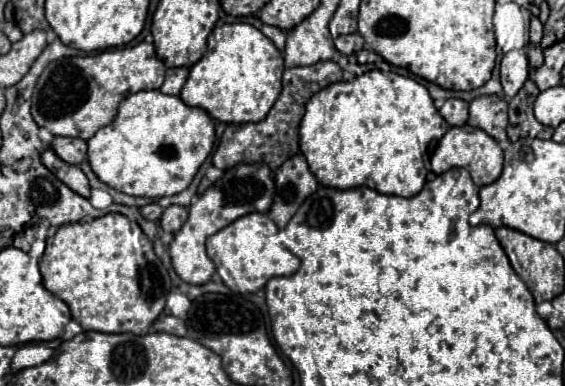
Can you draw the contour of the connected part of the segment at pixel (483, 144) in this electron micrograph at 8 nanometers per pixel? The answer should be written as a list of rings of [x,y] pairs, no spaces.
[[[465,124],[459,128],[447,130],[447,134],[441,138],[437,150],[431,155],[430,166],[431,171],[435,174],[443,174],[443,172],[457,168],[457,166],[465,168],[465,170],[469,170],[475,186],[481,188],[481,186],[487,186],[499,178],[501,168],[503,168],[503,150],[499,148],[497,140],[493,140],[489,134]]]

